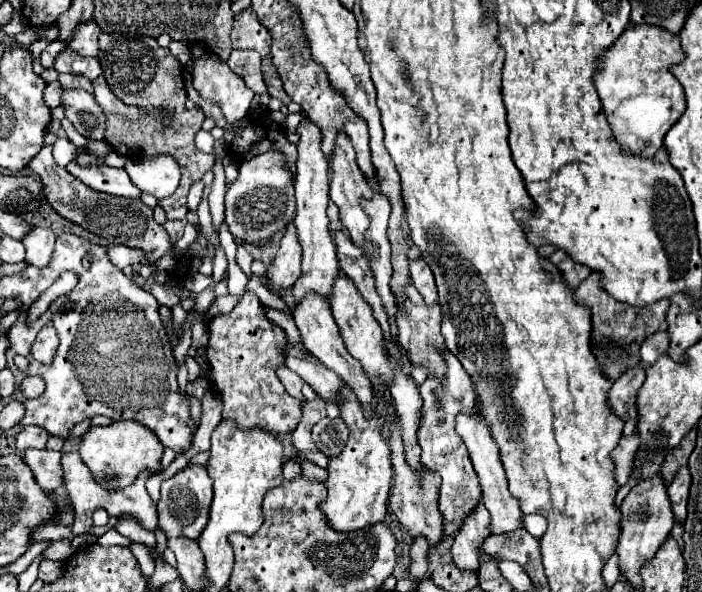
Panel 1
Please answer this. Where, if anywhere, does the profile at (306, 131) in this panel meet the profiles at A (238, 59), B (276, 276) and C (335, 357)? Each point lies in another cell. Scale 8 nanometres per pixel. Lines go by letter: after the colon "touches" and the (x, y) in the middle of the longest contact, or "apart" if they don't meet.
A: apart
B: touches (301, 252)
C: touches (313, 293)

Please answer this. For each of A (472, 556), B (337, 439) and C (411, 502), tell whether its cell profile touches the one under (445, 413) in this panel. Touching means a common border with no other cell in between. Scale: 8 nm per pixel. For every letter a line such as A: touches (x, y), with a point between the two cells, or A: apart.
A: touches (466, 516)
B: apart
C: touches (437, 497)

